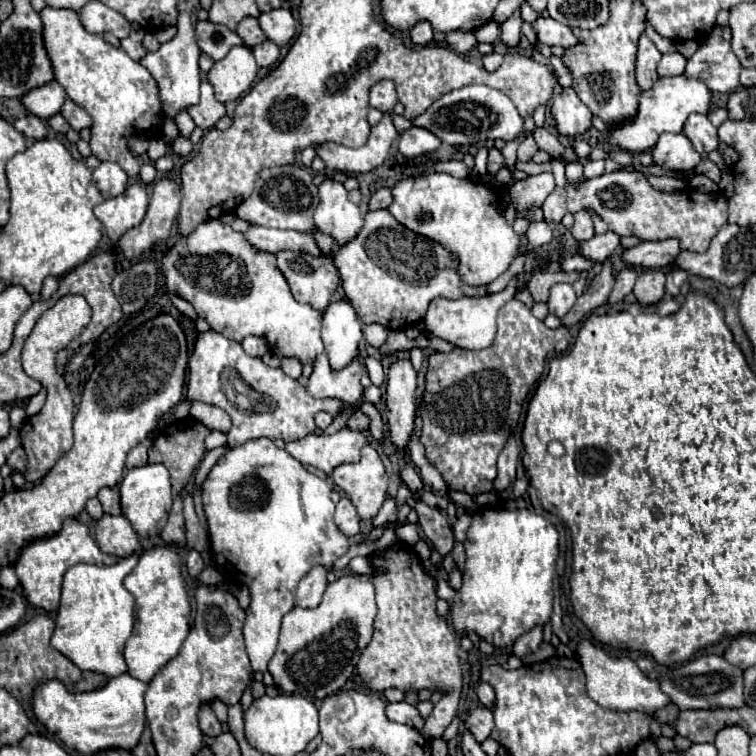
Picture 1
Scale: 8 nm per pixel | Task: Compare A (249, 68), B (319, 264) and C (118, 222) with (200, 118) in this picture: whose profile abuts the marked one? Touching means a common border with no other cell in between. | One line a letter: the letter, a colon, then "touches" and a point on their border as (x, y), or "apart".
A: touches (214, 93)
B: apart
C: apart

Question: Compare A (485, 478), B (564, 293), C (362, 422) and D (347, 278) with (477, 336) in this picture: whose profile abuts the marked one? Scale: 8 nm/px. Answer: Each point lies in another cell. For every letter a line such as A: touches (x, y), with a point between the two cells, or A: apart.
A: touches (495, 332)
B: apart
C: apart
D: touches (451, 298)

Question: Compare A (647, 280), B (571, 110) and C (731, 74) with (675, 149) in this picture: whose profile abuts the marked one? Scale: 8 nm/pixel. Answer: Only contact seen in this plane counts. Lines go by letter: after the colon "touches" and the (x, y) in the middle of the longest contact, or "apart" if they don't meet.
A: apart
B: apart
C: apart

